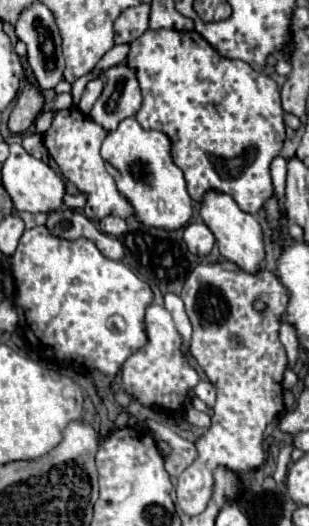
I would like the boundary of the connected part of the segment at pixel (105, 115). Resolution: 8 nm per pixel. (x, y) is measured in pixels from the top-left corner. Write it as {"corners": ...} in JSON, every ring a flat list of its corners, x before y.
{"corners":[[118,64,102,74,104,92,96,100,90,116,106,130,116,130,120,120,134,116,142,104,136,70,128,64]]}

